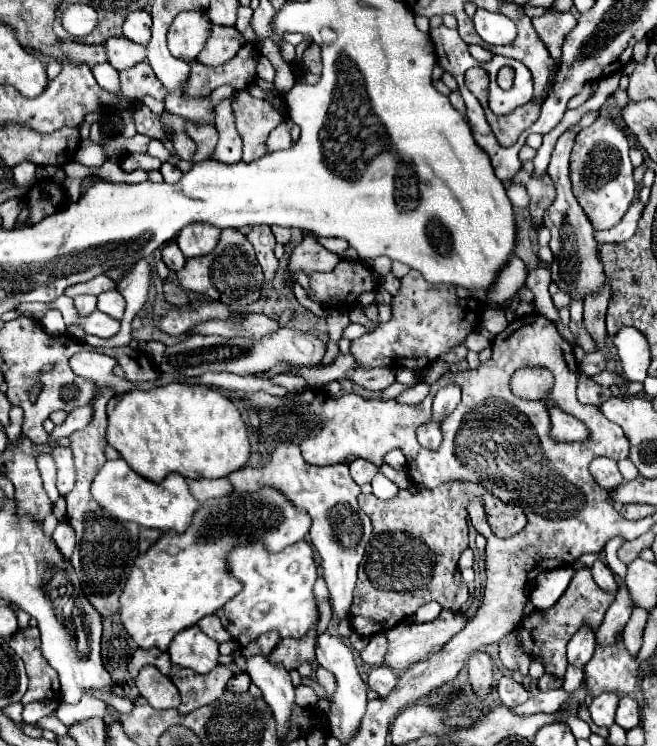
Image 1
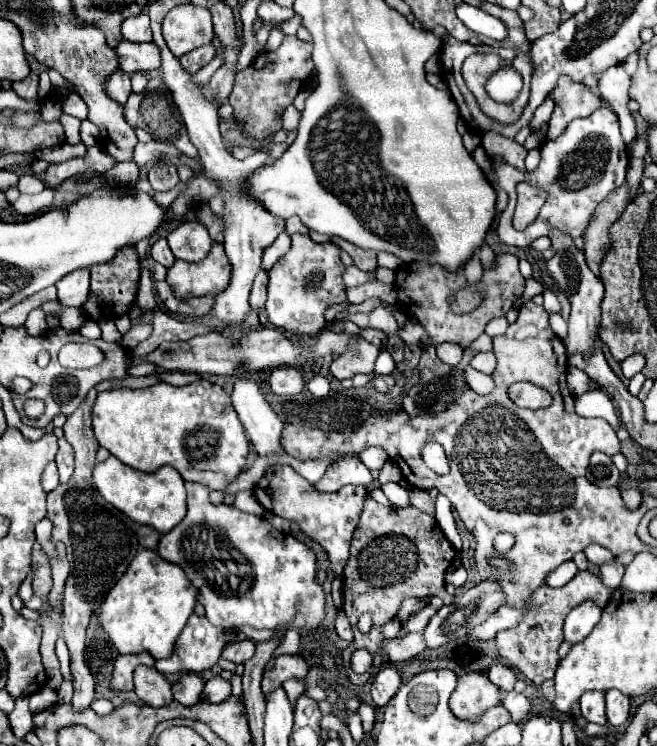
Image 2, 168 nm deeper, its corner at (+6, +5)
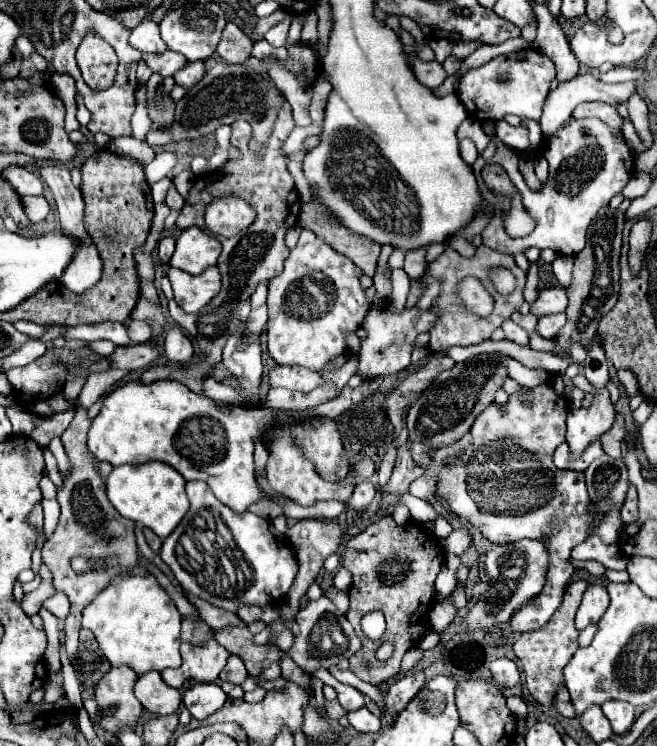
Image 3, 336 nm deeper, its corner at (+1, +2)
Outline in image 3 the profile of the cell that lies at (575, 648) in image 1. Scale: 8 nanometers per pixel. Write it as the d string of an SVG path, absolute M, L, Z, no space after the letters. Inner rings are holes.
M593 583L589 587L589 591L585 591L583 601L579 605L579 611L575 615L575 627L581 631L591 623L599 623L599 619L603 617L603 613L609 607L609 593L603 585Z

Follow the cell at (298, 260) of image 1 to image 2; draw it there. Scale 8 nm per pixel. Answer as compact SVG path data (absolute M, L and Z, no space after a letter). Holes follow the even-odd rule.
M294 234L292 248L268 272L268 302L266 314L274 328L292 336L316 336L326 326L324 312L334 304L346 304L346 286L342 282L344 264L336 244L316 244L310 236Z

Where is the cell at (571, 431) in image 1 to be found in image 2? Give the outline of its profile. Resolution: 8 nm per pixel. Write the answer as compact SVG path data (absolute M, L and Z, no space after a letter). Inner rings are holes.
M530 382L512 384L512 388L508 388L508 396L516 406L530 408L530 410L548 408L552 404L552 396L544 388L534 386Z

